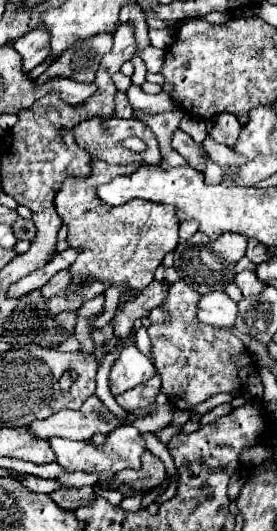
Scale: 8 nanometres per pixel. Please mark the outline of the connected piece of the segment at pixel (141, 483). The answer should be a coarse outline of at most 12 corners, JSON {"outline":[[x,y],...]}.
{"outline":[[144,451],[138,471],[122,471],[116,485],[154,489],[166,479],[164,463]]}

